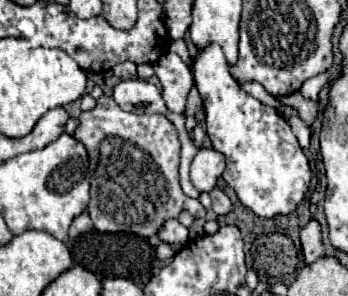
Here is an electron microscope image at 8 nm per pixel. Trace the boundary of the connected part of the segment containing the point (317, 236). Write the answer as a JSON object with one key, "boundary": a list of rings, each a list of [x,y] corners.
{"boundary":[[[311,219],[303,229],[301,229],[301,247],[305,255],[305,263],[313,263],[325,253],[323,247],[323,235],[321,235],[321,225],[317,219]]]}

